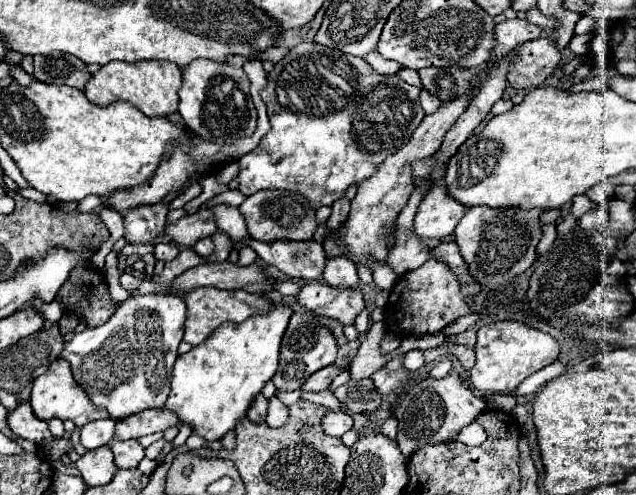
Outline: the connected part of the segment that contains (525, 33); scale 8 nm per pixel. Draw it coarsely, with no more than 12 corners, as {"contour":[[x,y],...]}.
{"contour":[[514,18],[494,28],[496,48],[488,64],[506,58],[518,44],[540,38],[542,28]]}

